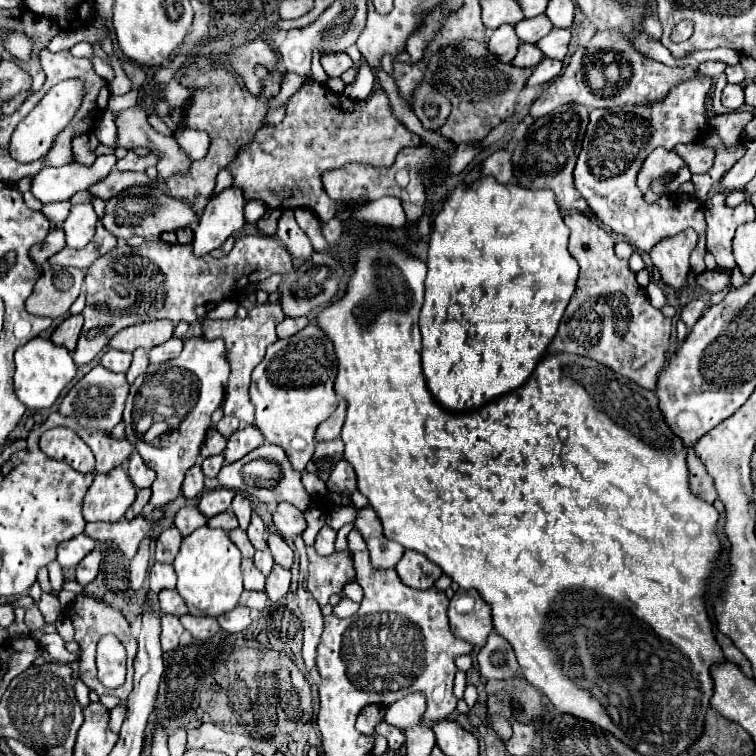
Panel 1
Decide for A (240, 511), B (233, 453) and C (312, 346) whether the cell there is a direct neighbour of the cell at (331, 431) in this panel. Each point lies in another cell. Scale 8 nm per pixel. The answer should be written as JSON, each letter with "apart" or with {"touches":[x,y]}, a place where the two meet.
{"A":"apart","B":"apart","C":{"touches":[325,420]}}

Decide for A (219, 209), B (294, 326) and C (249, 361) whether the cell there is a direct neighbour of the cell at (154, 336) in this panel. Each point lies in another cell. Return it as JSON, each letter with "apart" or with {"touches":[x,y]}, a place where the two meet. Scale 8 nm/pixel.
{"A":"apart","B":"apart","C":"apart"}

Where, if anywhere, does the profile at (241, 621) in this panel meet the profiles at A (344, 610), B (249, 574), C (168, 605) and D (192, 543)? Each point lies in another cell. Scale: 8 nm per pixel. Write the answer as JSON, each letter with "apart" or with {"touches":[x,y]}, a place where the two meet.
{"A":"apart","B":"apart","C":"apart","D":{"touches":[228,611]}}

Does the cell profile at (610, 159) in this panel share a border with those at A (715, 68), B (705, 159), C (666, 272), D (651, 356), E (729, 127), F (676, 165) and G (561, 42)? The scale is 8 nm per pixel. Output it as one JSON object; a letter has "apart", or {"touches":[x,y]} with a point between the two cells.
{"A":{"touches":[706,76]},"B":{"touches":[687,143]},"C":{"touches":[676,234]},"D":{"touches":[604,227]},"E":{"touches":[708,124]},"F":{"touches":[640,171]},"G":"apart"}

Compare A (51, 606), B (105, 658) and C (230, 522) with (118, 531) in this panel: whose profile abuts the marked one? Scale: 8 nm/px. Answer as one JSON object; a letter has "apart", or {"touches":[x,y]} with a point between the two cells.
{"A":"apart","B":"apart","C":"apart"}

